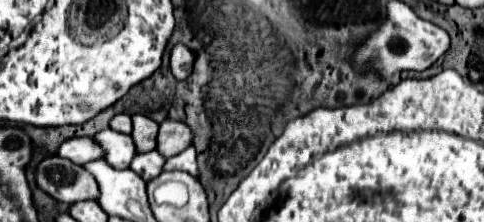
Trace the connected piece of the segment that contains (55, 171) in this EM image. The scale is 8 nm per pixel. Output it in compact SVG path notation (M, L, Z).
M59 156L43 158L35 168L37 186L57 202L73 204L79 200L97 200L99 188L93 176Z

